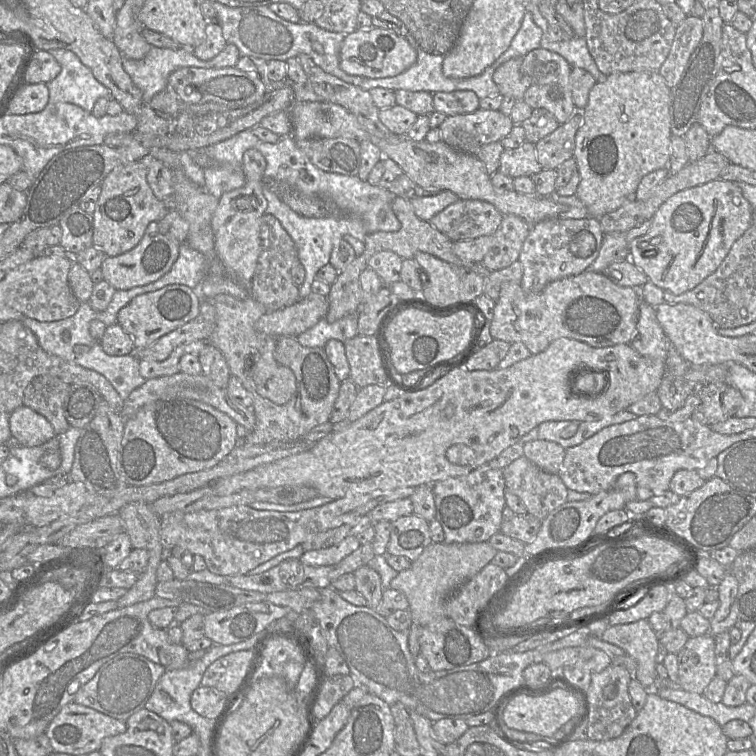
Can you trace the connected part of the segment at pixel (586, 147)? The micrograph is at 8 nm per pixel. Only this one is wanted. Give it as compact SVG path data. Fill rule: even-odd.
M657 71L616 72L608 75L603 82L596 82L589 92L588 103L584 108L584 119L575 136L575 149L573 158L577 161L580 182L576 190L577 197L586 206L589 217L600 219L623 204L635 199L635 192L641 179L648 173L667 168L670 159L670 88Z

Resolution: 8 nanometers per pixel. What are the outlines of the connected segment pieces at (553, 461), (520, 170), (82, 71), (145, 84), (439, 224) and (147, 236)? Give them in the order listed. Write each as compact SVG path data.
M539 439L527 442L523 453L533 464L551 474L558 474L565 457L565 449L562 446Z
M529 141L514 149L504 149L500 156L499 171L512 178L531 177L542 170L536 158L535 144Z
M62 48L48 52L61 66L60 73L46 83L49 102L67 102L92 112L99 98L111 97L110 90L94 77L74 52Z
M151 46L147 55L140 60L123 57L123 68L135 86L142 92L142 99L148 103L157 93L168 87L170 74L182 67L209 69L209 63L197 58L193 49L158 48Z
M459 199L433 216L429 222L453 242L493 235L503 214L491 203Z
M151 222L140 242L131 250L113 257L106 257L100 269L103 280L116 290L129 290L160 279L173 266L178 257L179 243L162 235L158 230L158 222Z

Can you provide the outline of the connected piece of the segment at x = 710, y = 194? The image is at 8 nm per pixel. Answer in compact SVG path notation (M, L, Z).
M719 178L673 194L653 217L648 232L629 244L629 259L662 290L685 293L717 270L733 243L752 225L753 207L733 181Z

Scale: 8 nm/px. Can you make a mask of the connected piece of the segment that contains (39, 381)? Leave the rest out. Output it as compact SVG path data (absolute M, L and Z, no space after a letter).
M41 375L33 378L24 390L23 405L45 417L56 435L66 432L70 427L63 412L69 387L59 378Z

